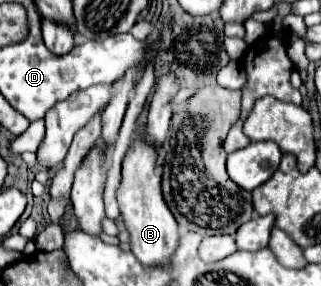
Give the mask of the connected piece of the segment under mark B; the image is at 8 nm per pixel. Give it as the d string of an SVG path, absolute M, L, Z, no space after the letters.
M132 141L122 163L122 185L118 189L118 203L126 229L130 231L130 247L144 267L168 267L178 249L180 233L174 215L162 199L160 177L154 173L156 153L146 141Z

